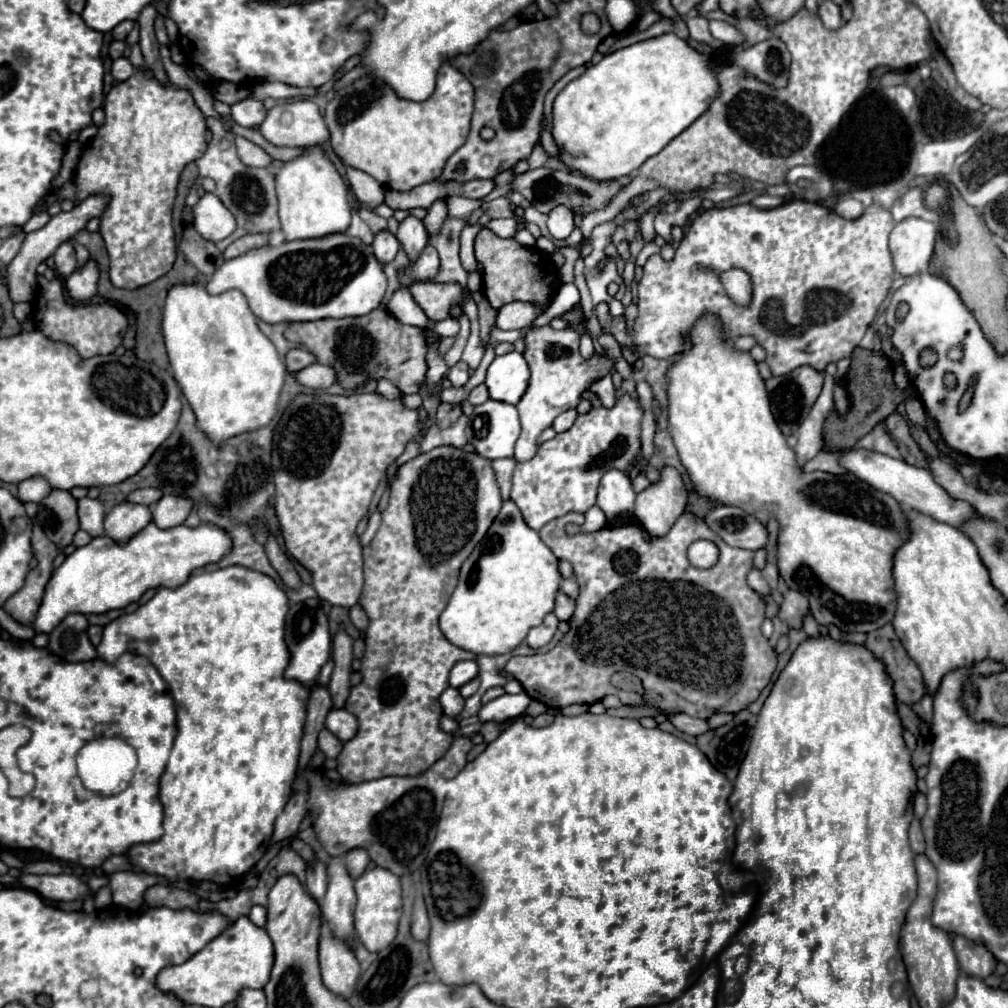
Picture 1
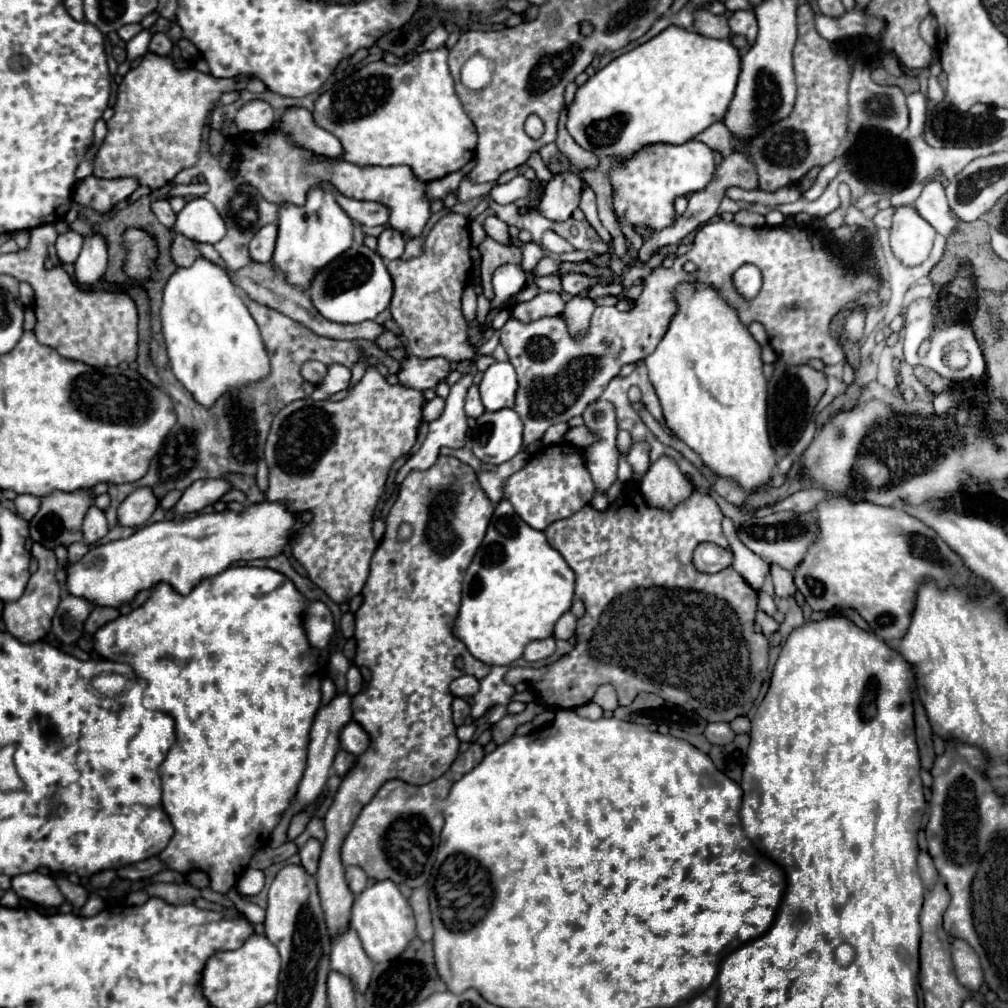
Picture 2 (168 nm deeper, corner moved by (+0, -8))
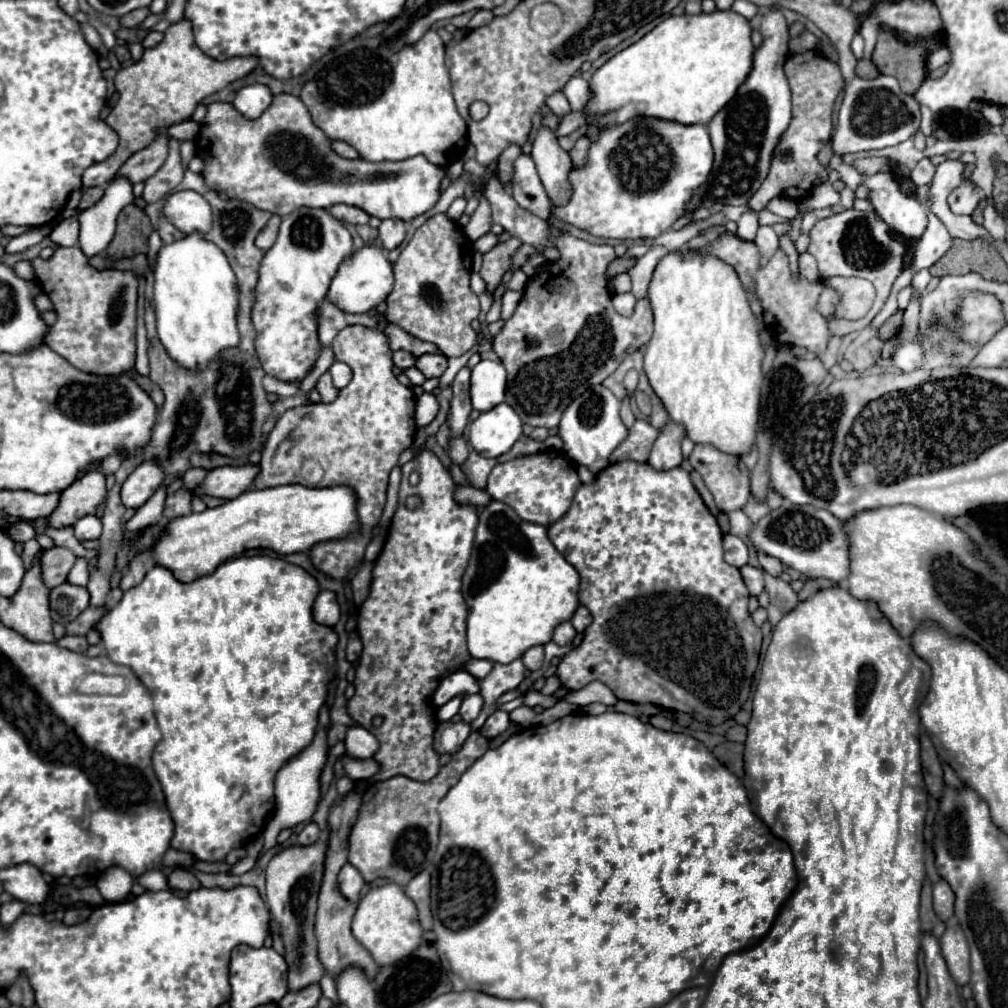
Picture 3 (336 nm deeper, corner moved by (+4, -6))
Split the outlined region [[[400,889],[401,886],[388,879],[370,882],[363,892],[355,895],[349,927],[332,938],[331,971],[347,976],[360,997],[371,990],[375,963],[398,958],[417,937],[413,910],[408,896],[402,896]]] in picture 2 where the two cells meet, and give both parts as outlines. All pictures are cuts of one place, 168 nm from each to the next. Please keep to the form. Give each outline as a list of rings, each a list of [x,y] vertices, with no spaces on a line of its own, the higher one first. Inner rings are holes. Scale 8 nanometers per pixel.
[[[388,879],[370,882],[353,900],[349,927],[355,929],[372,963],[385,963],[398,958],[417,937],[413,910],[408,896],[402,896],[400,889],[401,886]]]
[[[348,927],[334,934],[330,954],[331,971],[347,976],[356,995],[363,996],[371,990],[375,963],[364,952],[355,929]]]

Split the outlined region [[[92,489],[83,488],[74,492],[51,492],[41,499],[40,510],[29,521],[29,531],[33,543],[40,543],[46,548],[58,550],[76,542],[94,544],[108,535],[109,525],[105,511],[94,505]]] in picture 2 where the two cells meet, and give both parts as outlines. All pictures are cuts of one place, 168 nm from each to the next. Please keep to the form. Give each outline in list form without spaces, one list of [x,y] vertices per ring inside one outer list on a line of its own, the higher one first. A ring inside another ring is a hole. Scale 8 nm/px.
[[[83,488],[74,492],[51,492],[41,499],[40,510],[29,521],[29,531],[33,543],[40,543],[46,548],[58,550],[76,542],[83,542],[83,521],[88,509],[94,505],[95,496],[92,489]]]
[[[93,505],[88,509],[83,521],[83,542],[94,544],[108,535],[109,525],[105,516],[105,511]]]

